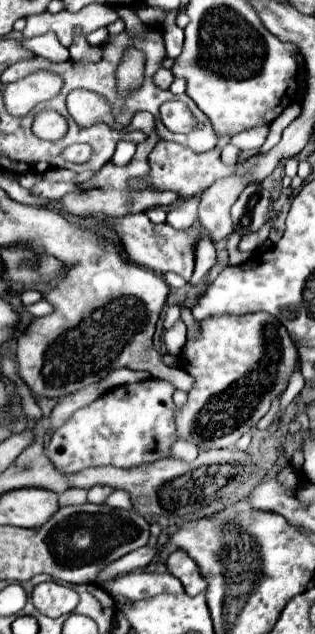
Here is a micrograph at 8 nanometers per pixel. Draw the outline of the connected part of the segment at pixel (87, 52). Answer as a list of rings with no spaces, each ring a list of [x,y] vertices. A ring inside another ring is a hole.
[[[79,28],[75,30],[73,42],[69,46],[69,52],[71,52],[71,58],[73,60],[89,60],[89,62],[101,60],[101,50],[99,48],[91,48],[87,44],[87,36]]]

